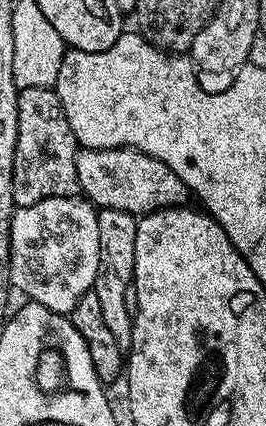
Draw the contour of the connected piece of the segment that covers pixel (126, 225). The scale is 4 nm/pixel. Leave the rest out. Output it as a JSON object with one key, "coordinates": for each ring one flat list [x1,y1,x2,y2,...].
{"coordinates":[[107,207,98,211,100,229,100,265,96,269,96,281,92,290,100,301,102,316,108,330,115,335,123,353,129,352,132,341,134,317,132,314,132,288,136,265,136,229,138,219,127,211]]}

